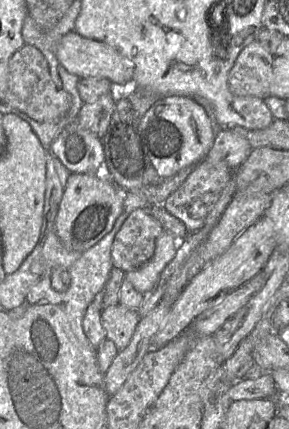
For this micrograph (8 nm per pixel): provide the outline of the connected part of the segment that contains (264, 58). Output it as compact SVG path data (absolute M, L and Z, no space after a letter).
M257 39L250 41L239 54L228 75L229 89L239 97L258 97L265 99L269 93L273 75L273 55L269 53Z

